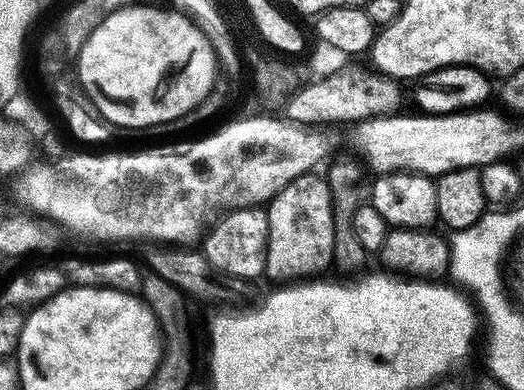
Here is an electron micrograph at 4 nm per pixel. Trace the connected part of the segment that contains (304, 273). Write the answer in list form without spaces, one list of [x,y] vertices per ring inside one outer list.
[[[309,172],[298,176],[267,203],[267,277],[298,280],[314,276],[334,262],[334,208],[327,177]]]

